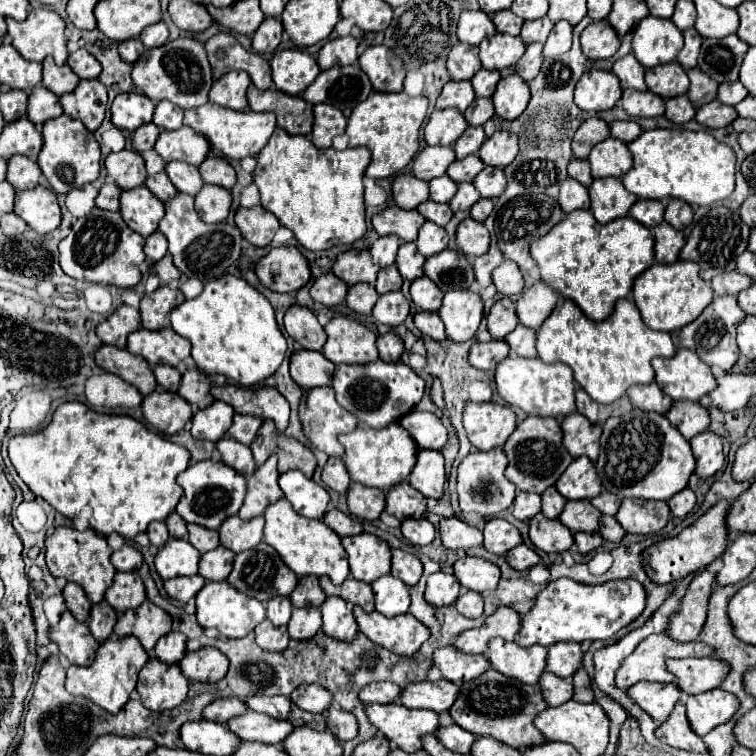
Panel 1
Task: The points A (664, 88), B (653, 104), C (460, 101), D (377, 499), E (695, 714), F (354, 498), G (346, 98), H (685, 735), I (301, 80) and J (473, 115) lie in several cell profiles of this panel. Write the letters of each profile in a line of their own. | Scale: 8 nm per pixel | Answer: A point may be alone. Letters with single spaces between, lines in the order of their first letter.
A
B
C
D F
E
G
H
I
J

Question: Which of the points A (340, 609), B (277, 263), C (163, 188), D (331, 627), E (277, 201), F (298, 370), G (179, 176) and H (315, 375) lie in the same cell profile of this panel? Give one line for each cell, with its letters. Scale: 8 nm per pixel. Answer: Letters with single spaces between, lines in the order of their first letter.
A D
B
C
E
F H
G

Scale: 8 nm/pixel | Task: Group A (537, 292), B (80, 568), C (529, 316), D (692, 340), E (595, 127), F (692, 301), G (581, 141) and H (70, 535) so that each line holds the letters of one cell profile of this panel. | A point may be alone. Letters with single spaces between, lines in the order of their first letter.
A C
B H
D
E G
F

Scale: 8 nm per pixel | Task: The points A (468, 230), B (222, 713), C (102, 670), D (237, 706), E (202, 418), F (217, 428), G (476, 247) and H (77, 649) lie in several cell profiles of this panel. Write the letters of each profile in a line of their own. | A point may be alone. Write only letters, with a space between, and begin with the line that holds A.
A G
B D
C
E F
H

